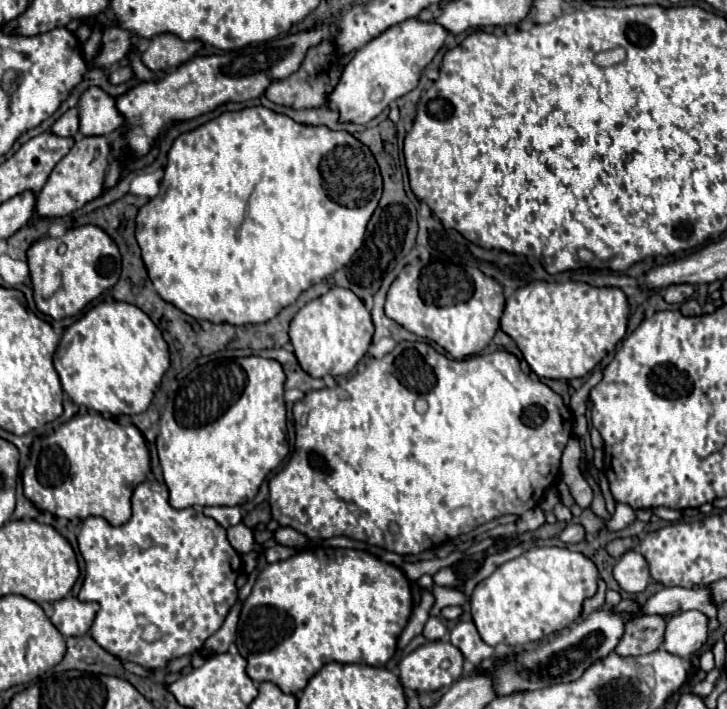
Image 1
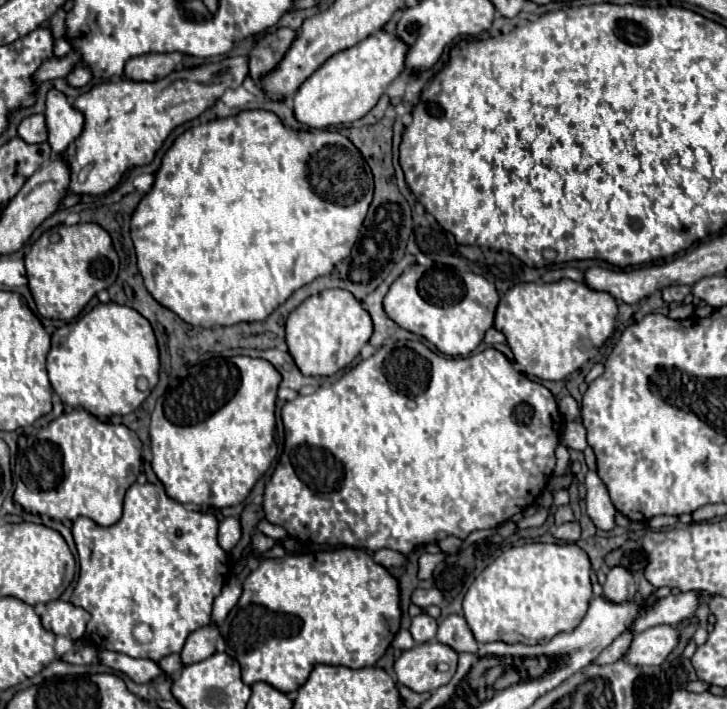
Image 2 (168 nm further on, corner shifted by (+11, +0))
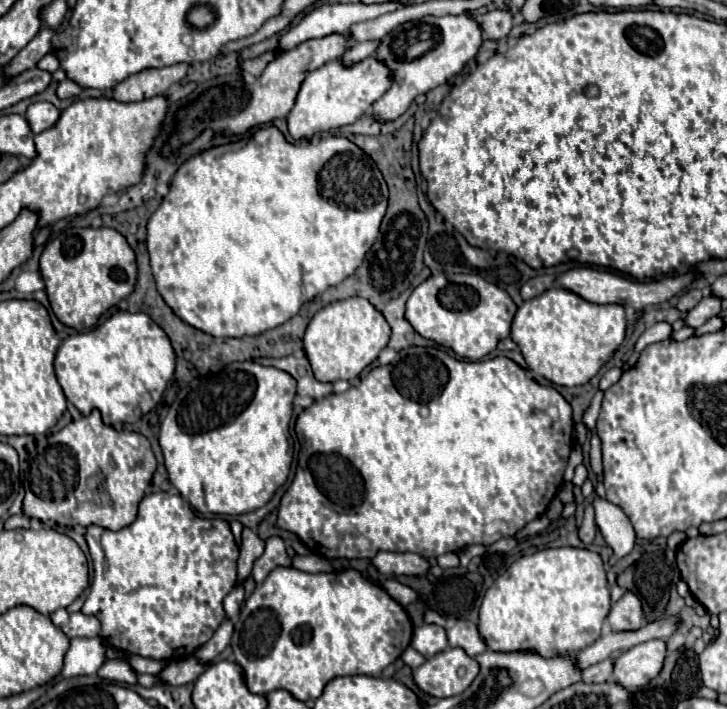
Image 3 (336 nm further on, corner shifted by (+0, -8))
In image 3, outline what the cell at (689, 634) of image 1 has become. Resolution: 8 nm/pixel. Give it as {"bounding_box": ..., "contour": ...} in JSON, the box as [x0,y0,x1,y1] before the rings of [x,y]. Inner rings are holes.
{"bounding_box":[614,639,666,692],"contour":[[[652,639],[632,647],[616,659],[614,681],[628,687],[630,692],[637,687],[644,687],[662,671],[666,651],[666,641],[662,639]]]}

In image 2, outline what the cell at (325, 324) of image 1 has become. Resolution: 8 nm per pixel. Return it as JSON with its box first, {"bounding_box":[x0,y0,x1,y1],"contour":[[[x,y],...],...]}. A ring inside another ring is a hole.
{"bounding_box":[287,289,373,375],"contour":[[[325,289],[305,299],[287,319],[287,347],[303,375],[335,375],[347,367],[373,335],[369,313],[349,291]]]}

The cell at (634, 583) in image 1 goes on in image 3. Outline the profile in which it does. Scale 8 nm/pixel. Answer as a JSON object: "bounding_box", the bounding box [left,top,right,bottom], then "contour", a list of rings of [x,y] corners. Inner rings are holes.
{"bounding_box":[608,591,644,631],"contour":[[[626,591],[616,603],[612,603],[608,621],[616,631],[640,629],[644,625],[644,611],[640,599],[632,591]]]}

